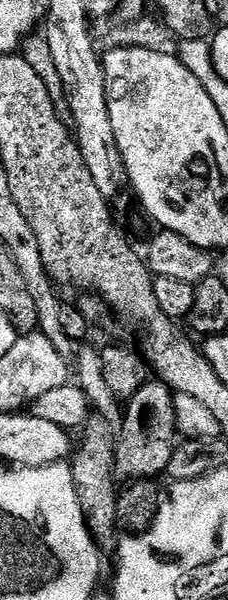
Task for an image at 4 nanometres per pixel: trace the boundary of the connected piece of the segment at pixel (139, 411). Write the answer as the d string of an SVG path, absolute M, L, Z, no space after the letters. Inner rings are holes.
M149 380L145 386L138 388L134 396L127 399L122 417L118 422L116 432L116 477L128 482L137 482L140 478L159 479L165 473L170 464L170 456L174 456L174 448L178 441L176 417L174 416L174 391L159 380Z

